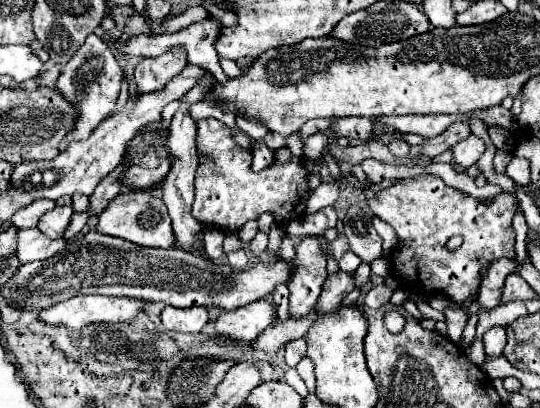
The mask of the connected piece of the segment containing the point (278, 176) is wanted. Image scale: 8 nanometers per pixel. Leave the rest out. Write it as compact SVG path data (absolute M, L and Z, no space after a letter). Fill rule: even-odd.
M215 118L197 120L197 138L195 138L195 142L197 142L199 166L195 174L193 214L199 222L203 222L207 226L215 226L219 230L229 230L231 232L231 230L241 230L247 220L257 220L265 212L273 214L275 224L279 224L279 226L287 226L291 220L297 220L305 214L307 198L309 198L309 186L307 186L309 172L307 172L301 158L293 156L285 164L271 162L261 172L253 172L251 170L251 160L253 160L251 150L245 150L245 148L237 146L231 128L227 128L223 122L219 122Z

